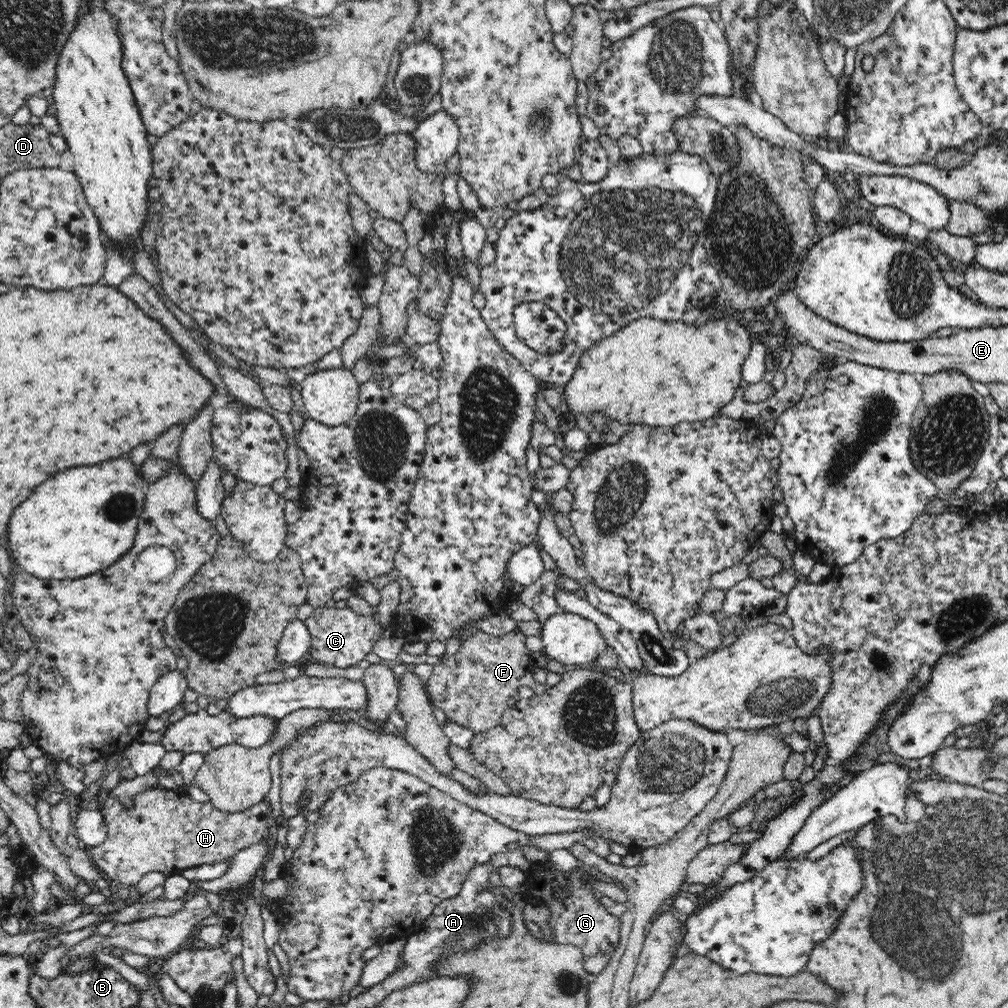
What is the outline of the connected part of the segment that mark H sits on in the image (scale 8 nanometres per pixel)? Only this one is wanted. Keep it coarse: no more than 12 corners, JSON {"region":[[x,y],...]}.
{"region":[[156,787],[108,797],[105,878],[229,862],[266,838],[267,800],[234,813]]}

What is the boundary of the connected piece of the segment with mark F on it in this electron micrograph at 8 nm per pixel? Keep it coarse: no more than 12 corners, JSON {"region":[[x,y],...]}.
{"region":[[480,631],[433,665],[432,706],[486,732],[520,700],[536,657]]}

